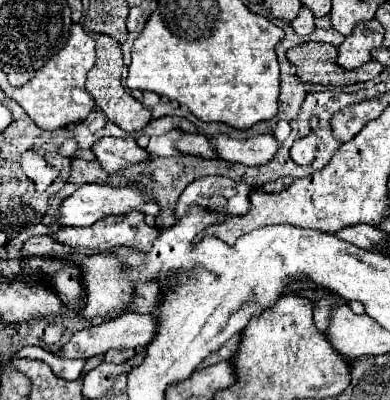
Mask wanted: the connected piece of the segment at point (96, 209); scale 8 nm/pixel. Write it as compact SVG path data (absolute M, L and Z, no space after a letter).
M143 182L121 184L121 186L85 184L59 204L57 220L63 226L91 226L93 222L97 222L105 216L121 216L121 214L129 214L131 210L139 210L139 212L151 214L151 216L157 216L157 212L159 212L155 198L151 198L151 190Z

